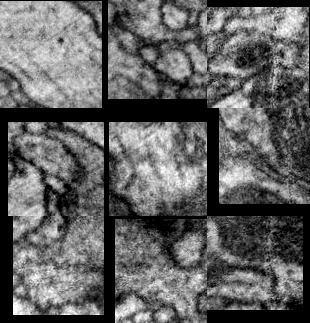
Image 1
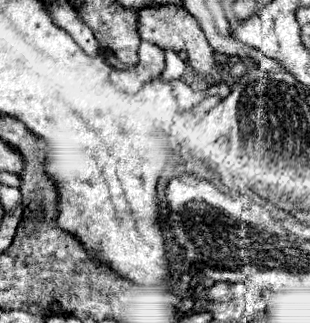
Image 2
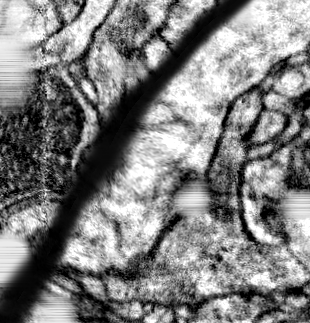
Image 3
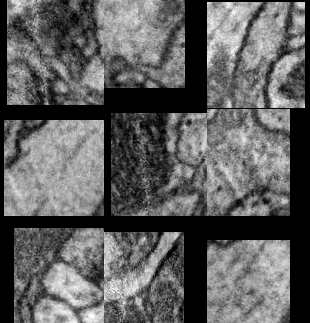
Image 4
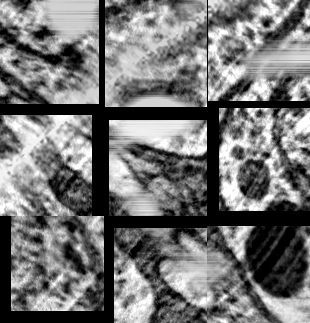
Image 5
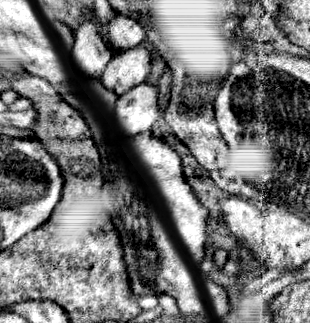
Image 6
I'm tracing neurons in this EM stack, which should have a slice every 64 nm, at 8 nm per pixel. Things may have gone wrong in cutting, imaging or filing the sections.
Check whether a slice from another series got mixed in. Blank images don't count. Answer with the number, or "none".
5

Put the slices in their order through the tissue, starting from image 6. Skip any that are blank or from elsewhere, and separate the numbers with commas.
6, 4, 3, 2, 1

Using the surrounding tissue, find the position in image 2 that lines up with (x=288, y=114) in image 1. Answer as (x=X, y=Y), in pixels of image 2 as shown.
(x=260, y=134)

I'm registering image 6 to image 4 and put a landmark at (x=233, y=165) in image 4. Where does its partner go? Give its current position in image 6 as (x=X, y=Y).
(x=76, y=265)

